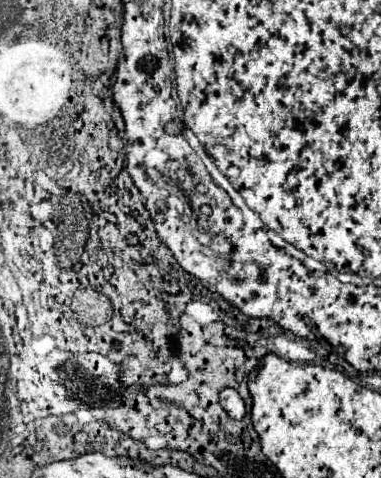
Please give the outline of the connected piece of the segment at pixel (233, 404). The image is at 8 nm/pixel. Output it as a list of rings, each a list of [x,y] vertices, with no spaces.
[[[223,389],[223,391],[219,393],[219,403],[221,403],[221,407],[223,407],[233,419],[245,417],[243,399],[239,397],[239,393],[237,393],[235,389]]]

